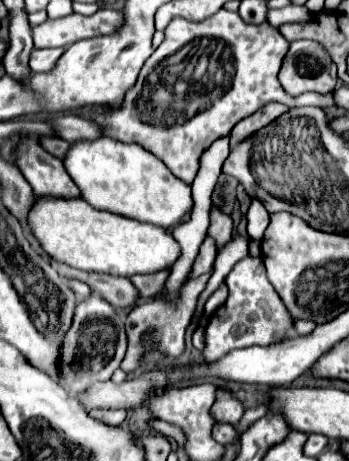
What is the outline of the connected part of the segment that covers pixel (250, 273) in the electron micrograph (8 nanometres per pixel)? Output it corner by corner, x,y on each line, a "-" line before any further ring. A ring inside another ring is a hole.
246,256
242,258
232,272
226,276
224,284
228,286
228,300
212,314
206,328
206,348
204,360
216,362
220,356
236,348
248,348
254,344
272,344
284,340
292,328
292,316
284,308
280,296
266,278
266,268
260,258

